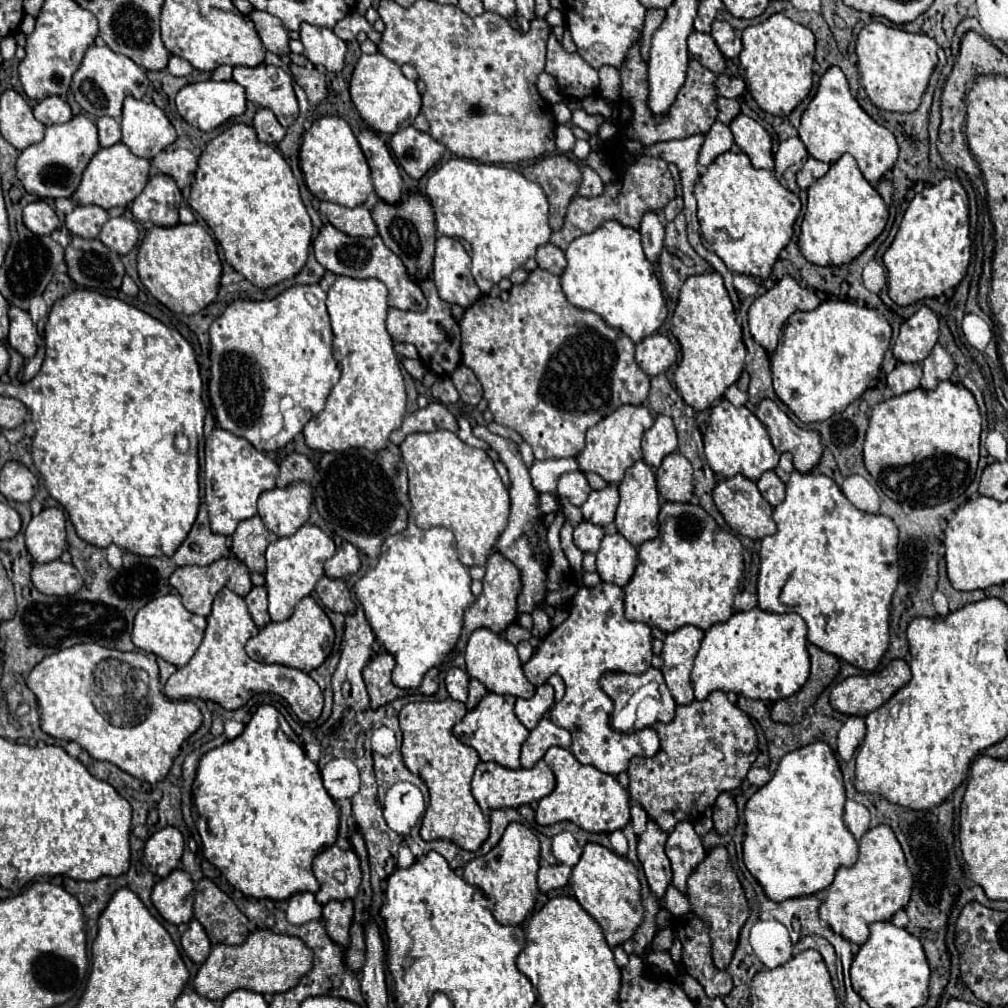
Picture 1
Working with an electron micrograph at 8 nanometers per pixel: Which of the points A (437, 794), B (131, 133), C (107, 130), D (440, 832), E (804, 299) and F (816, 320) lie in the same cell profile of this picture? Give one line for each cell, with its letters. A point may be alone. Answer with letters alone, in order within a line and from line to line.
A D
B
C
E
F

